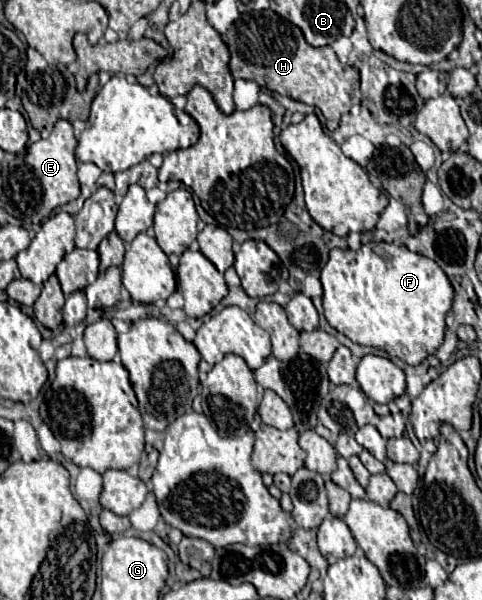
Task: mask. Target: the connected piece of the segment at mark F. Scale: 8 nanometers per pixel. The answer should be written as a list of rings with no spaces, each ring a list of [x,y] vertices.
[[[366,243],[358,251],[352,249],[332,249],[330,259],[322,269],[322,287],[324,287],[324,317],[340,333],[358,345],[378,347],[390,351],[408,365],[418,365],[444,341],[444,317],[452,307],[454,289],[446,273],[428,257],[408,251],[406,247],[396,247],[390,243]]]

